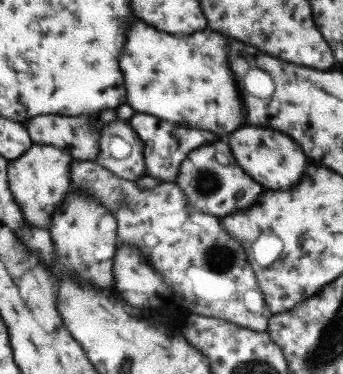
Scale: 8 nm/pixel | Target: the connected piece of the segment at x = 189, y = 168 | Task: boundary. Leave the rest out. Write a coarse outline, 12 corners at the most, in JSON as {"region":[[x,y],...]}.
{"region":[[215,141],[193,149],[176,182],[219,218],[247,212],[265,191]]}

